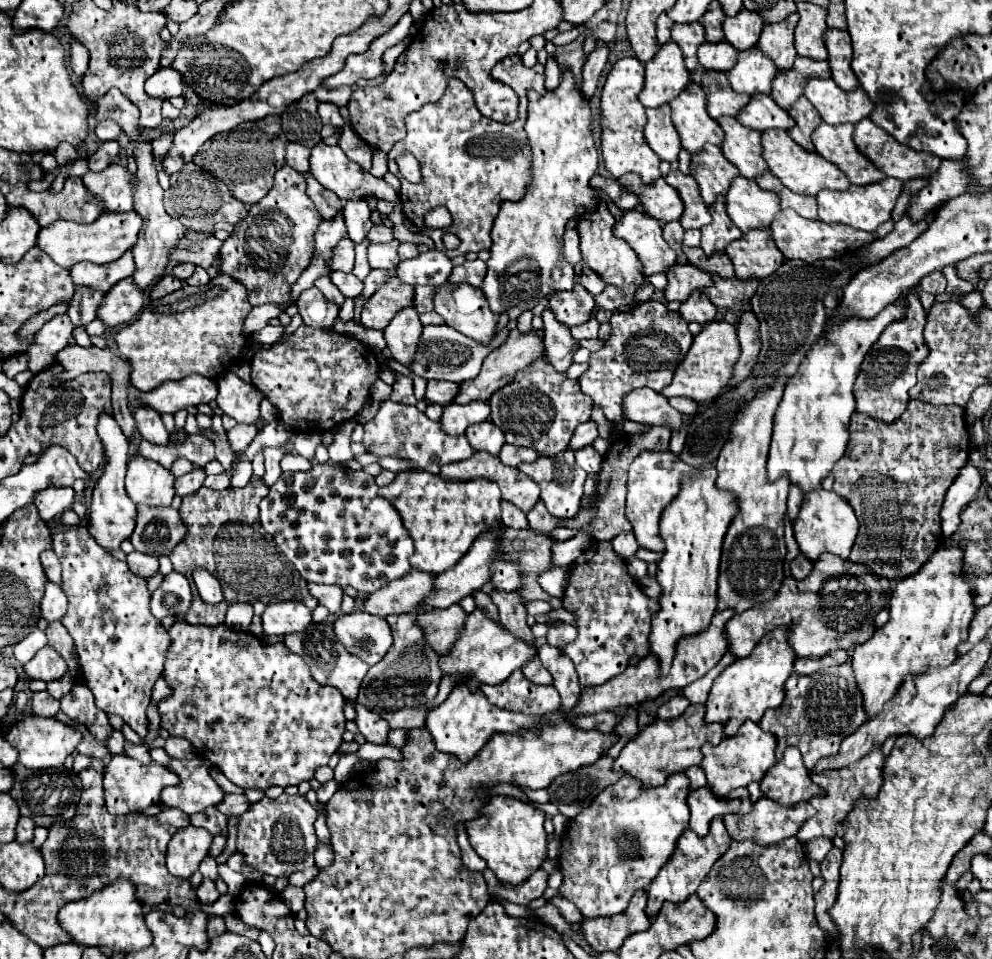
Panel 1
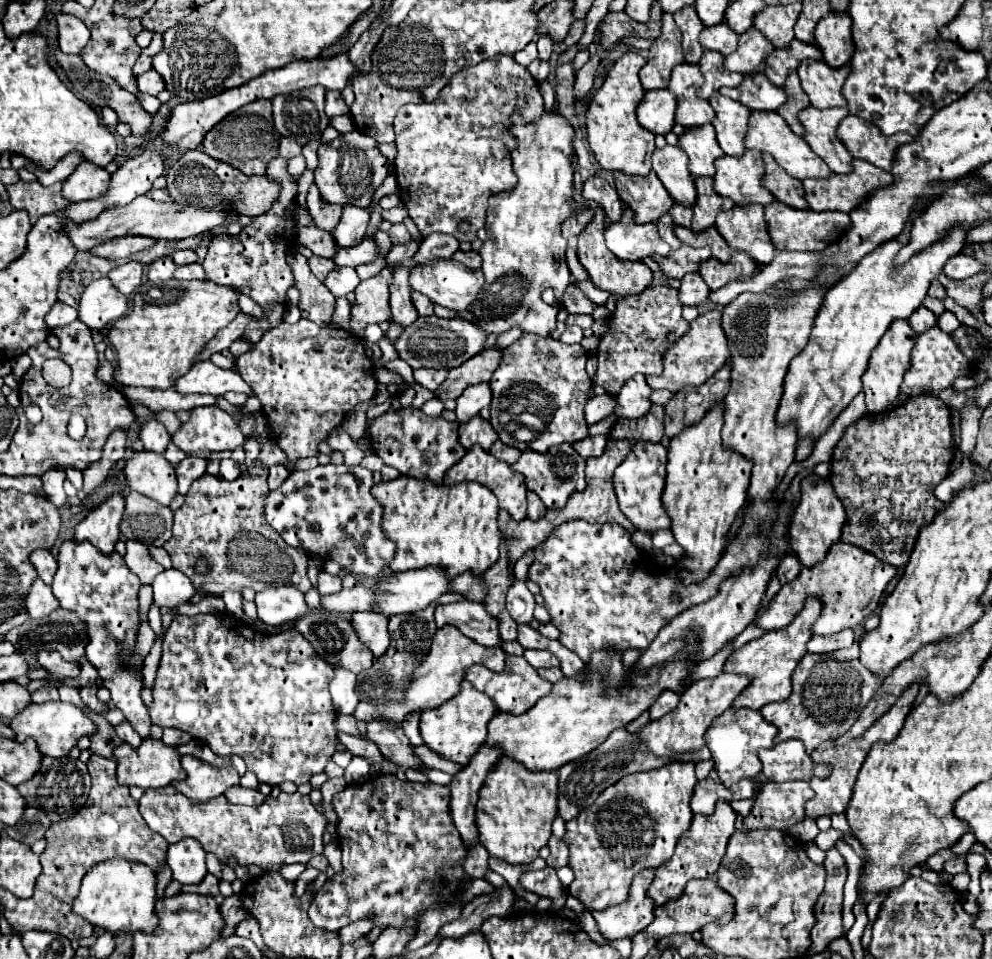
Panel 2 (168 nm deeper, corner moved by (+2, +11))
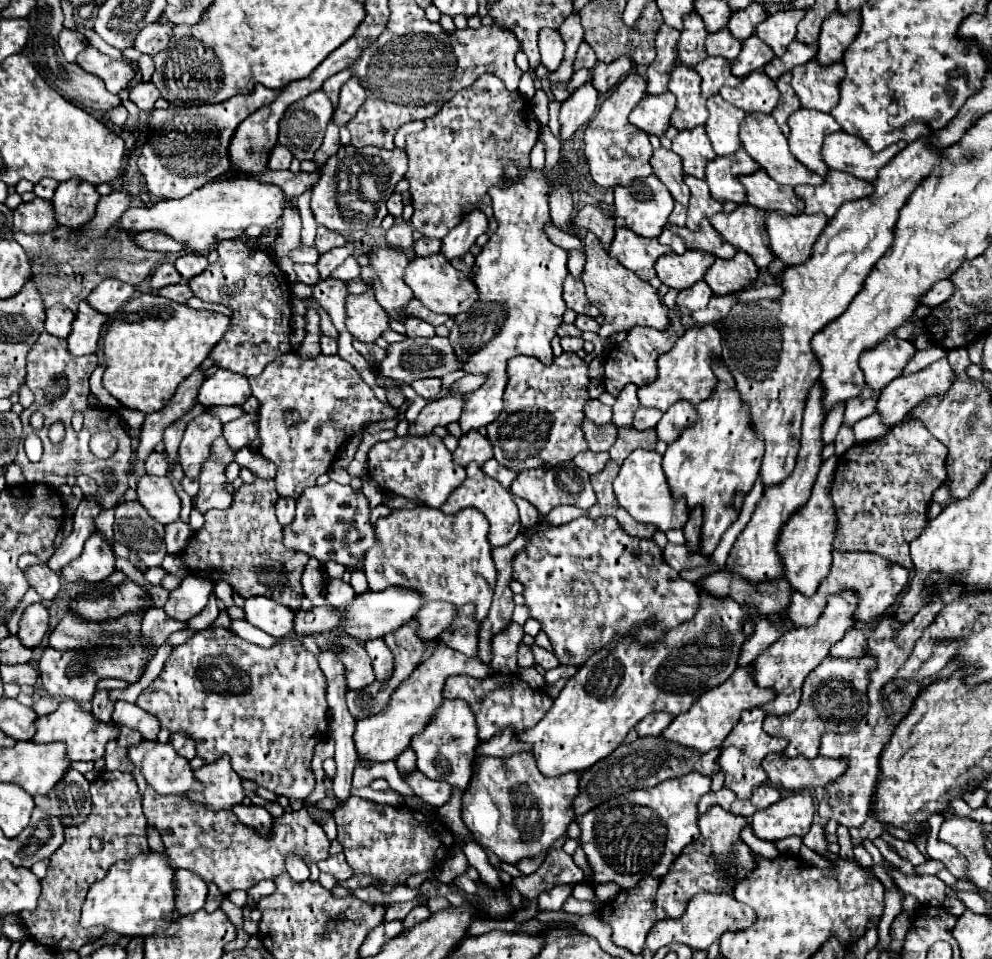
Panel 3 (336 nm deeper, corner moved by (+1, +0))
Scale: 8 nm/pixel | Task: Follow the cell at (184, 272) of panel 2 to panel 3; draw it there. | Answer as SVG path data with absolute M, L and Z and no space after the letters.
M179 282L179 284L165 286L165 288L157 290L157 294L163 296L163 298L169 298L173 302L181 302L181 304L185 304L189 298L193 298L193 292L189 290L189 284L187 282Z

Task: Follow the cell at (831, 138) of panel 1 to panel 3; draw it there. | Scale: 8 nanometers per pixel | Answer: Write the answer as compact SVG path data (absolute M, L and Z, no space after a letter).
M799 108L791 118L789 124L789 152L809 170L825 176L827 166L821 158L821 146L823 138L841 130L841 126L835 122L831 114Z

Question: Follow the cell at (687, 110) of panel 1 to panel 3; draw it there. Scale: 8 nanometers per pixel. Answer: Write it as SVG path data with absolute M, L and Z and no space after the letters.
M675 64L669 80L669 90L677 96L677 108L671 116L671 126L677 130L691 130L707 120L705 98L701 96L699 74L683 64Z

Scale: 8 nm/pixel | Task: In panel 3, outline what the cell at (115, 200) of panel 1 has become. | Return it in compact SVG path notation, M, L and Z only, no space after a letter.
M75 180L61 182L51 200L57 224L67 228L77 228L87 224L89 218L95 216L97 202L99 202L99 194L95 186Z

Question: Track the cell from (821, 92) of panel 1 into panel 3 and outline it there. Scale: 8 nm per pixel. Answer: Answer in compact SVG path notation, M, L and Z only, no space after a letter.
M811 60L803 66L791 70L791 86L801 100L803 108L813 108L819 112L831 112L839 102L839 82L843 80L845 68L841 62L831 66L819 66Z

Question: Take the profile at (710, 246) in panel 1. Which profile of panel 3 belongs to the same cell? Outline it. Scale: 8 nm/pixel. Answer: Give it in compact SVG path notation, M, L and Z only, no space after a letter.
M685 176L685 184L691 190L689 212L687 212L687 228L695 232L695 230L699 230L701 218L705 218L705 216L711 218L713 214L723 210L723 202L715 202L715 198L711 198L705 180Z

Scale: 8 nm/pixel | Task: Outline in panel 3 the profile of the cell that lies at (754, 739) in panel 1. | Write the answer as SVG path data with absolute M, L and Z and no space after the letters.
M751 708L745 710L741 714L739 724L731 730L731 734L725 738L725 746L721 748L721 756L719 756L719 764L721 770L725 772L725 788L733 790L739 798L751 798L753 788L757 788L759 784L767 782L767 774L761 768L761 760L771 754L771 752L783 752L787 742L781 738L773 738L763 730L763 710L761 708Z

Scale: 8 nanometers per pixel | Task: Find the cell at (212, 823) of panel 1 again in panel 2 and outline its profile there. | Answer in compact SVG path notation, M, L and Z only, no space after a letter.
M160 787L158 791L150 789L142 795L140 813L148 823L148 827L160 833L168 843L176 843L182 837L194 837L202 843L206 851L216 853L216 857L224 865L228 857L234 857L240 865L258 865L264 871L278 871L282 865L288 865L288 863L308 863L314 855L320 855L324 849L322 835L326 831L326 821L322 815L316 813L310 797L298 791L280 793L278 797L268 795L262 805L246 807L246 805L230 805L224 795L220 795L218 799L210 799L206 803L194 803L192 799L174 791L174 787Z

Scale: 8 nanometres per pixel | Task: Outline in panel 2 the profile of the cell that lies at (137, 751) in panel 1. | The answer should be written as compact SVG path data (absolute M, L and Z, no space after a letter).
M124 721L124 723L120 723L120 725L116 727L116 735L118 735L122 741L130 743L132 747L138 747L138 745L142 743L142 737L140 737L132 727L130 727L128 721Z

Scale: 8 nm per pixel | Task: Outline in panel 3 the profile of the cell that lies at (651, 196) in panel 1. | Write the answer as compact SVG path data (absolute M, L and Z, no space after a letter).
M655 174L643 180L635 180L629 186L615 186L615 216L623 218L625 226L643 238L657 238L663 232L673 210L673 202L675 200L667 186Z

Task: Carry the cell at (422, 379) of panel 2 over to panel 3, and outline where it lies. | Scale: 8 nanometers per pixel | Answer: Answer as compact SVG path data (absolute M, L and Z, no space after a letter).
M425 378L425 380L415 380L413 384L413 390L425 398L425 400L433 400L439 396L441 392L441 380L439 378Z

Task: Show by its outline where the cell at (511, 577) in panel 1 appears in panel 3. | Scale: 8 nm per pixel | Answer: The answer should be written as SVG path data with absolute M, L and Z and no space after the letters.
M427 602L415 616L415 620L419 622L417 634L423 636L425 642L435 640L447 626L451 626L453 616L455 616L455 606L451 606L449 602Z

